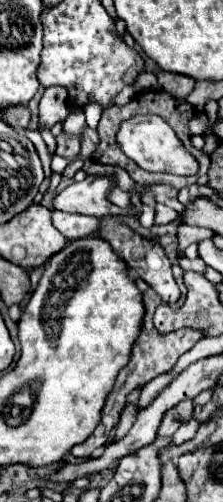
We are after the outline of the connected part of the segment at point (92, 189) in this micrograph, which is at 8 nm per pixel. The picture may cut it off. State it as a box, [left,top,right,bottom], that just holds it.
[52,177,139,218]

